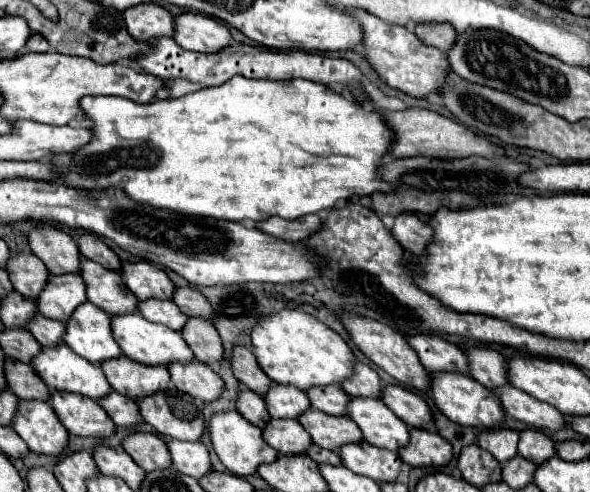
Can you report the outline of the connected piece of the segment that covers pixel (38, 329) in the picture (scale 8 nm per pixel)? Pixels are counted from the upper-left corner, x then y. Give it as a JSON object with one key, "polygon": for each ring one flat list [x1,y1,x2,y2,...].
{"polygon":[[37,315,35,319,31,319,31,327,27,327,27,331,39,341,39,345,49,347,55,343,61,343,63,339,63,323,55,321,55,319,47,319,43,315]]}

